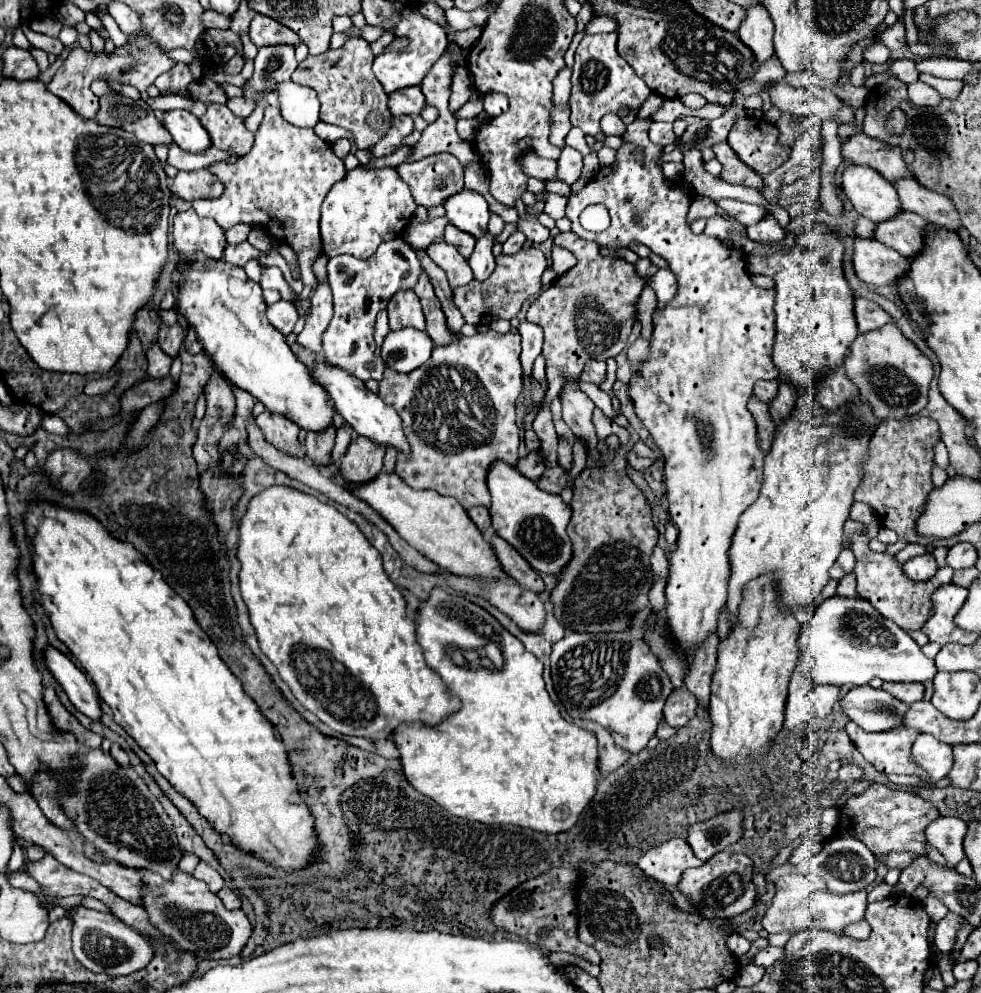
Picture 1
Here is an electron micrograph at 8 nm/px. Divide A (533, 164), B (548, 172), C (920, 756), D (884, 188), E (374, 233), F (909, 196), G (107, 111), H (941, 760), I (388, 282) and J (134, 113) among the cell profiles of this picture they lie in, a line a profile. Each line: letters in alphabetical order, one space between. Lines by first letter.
A B
C H
D
E
F
G J
I

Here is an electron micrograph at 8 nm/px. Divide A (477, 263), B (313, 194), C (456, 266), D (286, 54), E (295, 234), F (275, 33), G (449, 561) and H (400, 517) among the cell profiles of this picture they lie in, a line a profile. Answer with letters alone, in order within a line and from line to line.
A
B E
C
D
F
G H

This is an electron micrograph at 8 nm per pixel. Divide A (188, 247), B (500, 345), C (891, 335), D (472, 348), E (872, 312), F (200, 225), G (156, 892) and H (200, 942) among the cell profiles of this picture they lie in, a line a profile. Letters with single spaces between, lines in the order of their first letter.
A F
B D
C
E
G H

